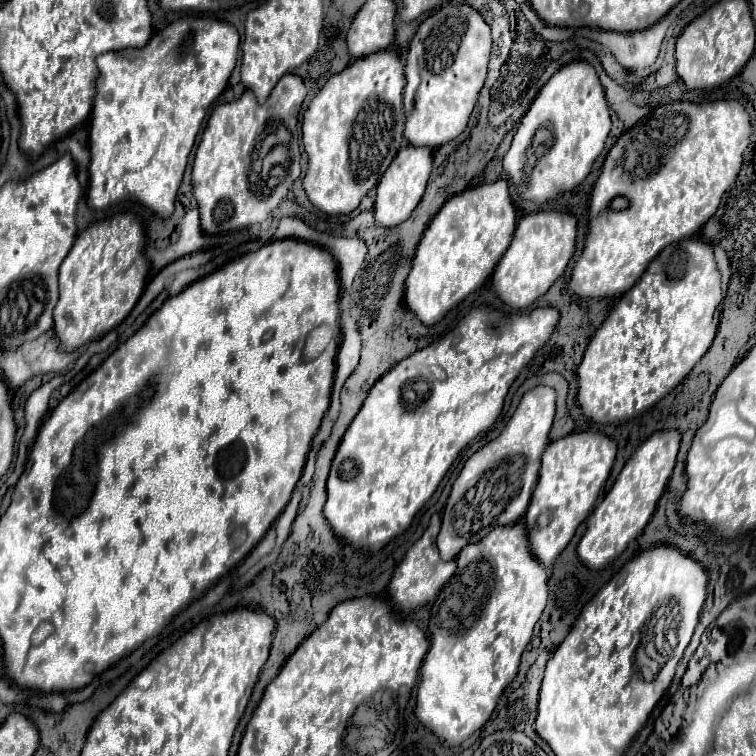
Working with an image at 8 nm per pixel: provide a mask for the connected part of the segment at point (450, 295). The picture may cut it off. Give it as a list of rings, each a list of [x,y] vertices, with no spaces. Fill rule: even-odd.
[[[507,180],[469,188],[445,202],[427,226],[411,272],[405,280],[405,304],[425,324],[437,324],[451,308],[481,288],[501,254],[507,250],[517,224],[515,206],[509,196]]]

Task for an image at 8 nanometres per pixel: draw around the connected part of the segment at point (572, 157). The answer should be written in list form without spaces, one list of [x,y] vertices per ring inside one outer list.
[[[585,60],[571,62],[551,76],[521,118],[513,144],[503,158],[503,170],[521,198],[535,204],[551,202],[583,182],[601,154],[609,130],[609,106],[595,68]]]

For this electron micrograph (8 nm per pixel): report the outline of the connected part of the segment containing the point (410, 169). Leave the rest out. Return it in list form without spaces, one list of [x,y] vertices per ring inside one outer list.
[[[405,146],[397,152],[397,158],[389,164],[389,170],[381,176],[377,184],[377,198],[375,198],[375,224],[381,228],[393,228],[405,222],[415,206],[419,204],[429,174],[431,174],[431,162],[433,162],[433,150],[431,148],[415,148],[415,146]]]

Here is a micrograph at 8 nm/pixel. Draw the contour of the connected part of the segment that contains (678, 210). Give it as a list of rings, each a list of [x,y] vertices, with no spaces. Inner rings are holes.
[[[719,100],[719,102],[703,102],[703,104],[693,104],[693,102],[669,102],[659,106],[657,110],[653,110],[649,116],[645,116],[643,120],[639,120],[635,126],[631,126],[629,130],[625,130],[621,134],[621,138],[615,142],[615,146],[609,150],[601,174],[591,190],[591,200],[589,200],[589,230],[587,230],[587,238],[585,238],[585,248],[581,258],[577,260],[577,264],[573,266],[573,274],[569,280],[569,290],[581,298],[613,298],[613,296],[621,296],[625,294],[635,282],[637,278],[641,278],[641,274],[647,270],[649,262],[669,244],[679,242],[683,238],[693,236],[695,232],[699,232],[703,228],[703,224],[715,214],[715,210],[721,204],[723,194],[731,188],[731,184],[735,182],[741,164],[743,164],[743,152],[749,146],[749,138],[751,138],[751,124],[749,124],[749,114],[745,112],[745,108],[737,102],[737,100]]]

